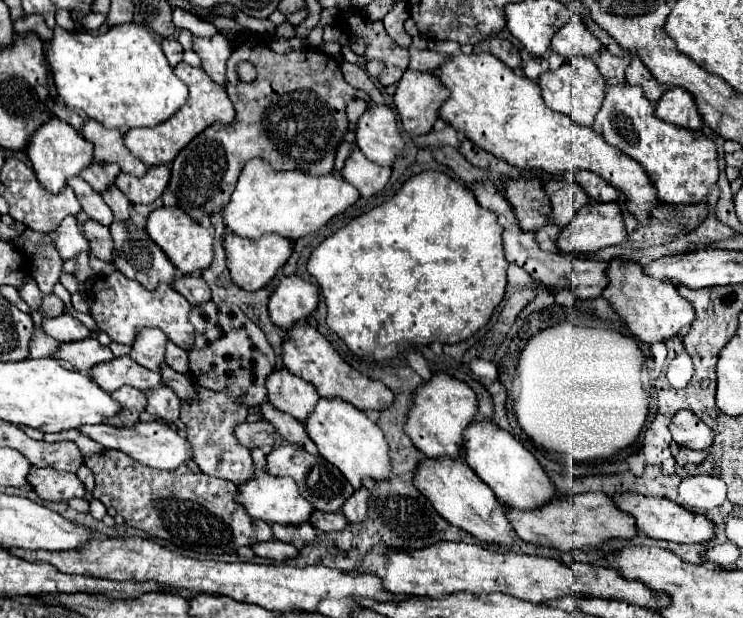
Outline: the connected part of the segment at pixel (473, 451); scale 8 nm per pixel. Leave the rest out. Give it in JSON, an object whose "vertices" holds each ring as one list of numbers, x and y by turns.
{"vertices":[[475,421,465,431,465,461,493,489,499,503,511,509,539,509,557,497,557,489,539,465,539,461,511,433,491,421]]}

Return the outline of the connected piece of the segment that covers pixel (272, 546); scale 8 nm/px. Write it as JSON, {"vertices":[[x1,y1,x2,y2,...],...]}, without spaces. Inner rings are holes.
{"vertices":[[267,541,267,543,257,543,257,547,253,547,255,555,265,557,265,559,273,559,273,561,289,561,295,559,299,555,299,549,291,543,281,543,281,541]]}

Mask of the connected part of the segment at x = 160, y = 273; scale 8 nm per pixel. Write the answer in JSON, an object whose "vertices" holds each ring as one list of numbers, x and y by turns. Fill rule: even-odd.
{"vertices":[[113,221,109,229,111,229,111,237,115,241,115,261,113,263,127,279,139,281,149,291,157,289,157,285,161,285,161,283,173,285,177,269,173,269,173,263,167,261,165,253,161,253,157,249,157,245,153,245,153,241,149,241,149,235,145,229,135,227,133,221,125,221,125,223]]}

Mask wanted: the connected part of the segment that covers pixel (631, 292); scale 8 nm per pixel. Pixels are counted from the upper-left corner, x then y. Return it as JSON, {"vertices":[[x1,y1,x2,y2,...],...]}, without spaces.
{"vertices":[[613,259,609,263,607,275,609,275,609,285,603,291,603,297,625,321,631,335,637,337,639,341,647,345,657,341,667,341,671,337,677,337,685,325,691,325,695,321,695,309,689,305,689,301,685,301,677,293,677,285,667,281,653,281,651,277,645,277,641,265,633,261]]}

